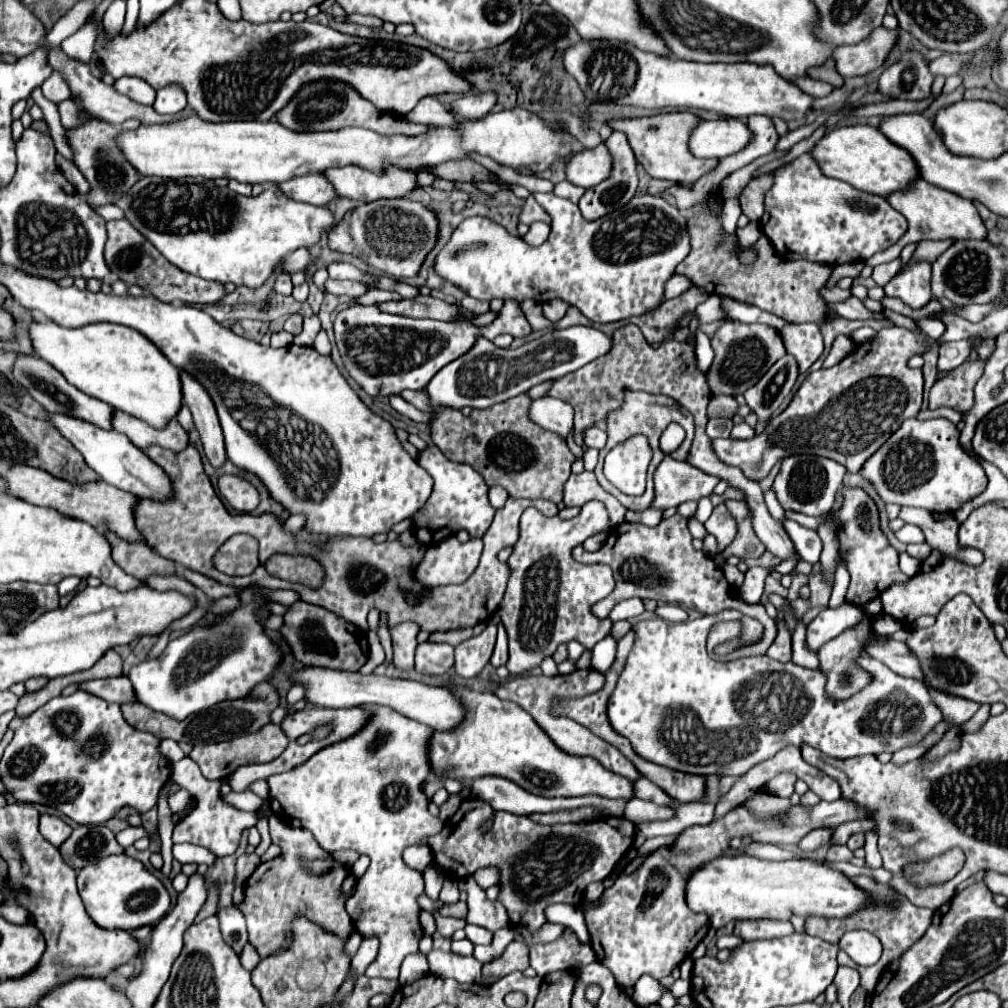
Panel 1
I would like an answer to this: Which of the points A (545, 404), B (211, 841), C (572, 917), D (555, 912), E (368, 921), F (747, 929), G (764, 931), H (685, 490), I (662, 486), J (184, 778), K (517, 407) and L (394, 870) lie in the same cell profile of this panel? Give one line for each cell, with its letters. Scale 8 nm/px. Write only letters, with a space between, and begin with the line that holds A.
A
B J
C D
E L
F G
H I
K

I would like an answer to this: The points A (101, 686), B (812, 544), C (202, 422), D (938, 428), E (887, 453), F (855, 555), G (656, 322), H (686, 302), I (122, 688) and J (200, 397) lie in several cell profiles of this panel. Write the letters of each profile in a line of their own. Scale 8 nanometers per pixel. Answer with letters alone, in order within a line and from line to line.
A I
B
C J
D E
F
G H

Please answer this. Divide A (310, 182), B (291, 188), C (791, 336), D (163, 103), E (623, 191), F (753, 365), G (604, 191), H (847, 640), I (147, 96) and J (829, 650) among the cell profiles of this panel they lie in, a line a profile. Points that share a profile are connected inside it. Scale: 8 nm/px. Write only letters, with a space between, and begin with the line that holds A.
A B
C
D
E G
F
H J
I

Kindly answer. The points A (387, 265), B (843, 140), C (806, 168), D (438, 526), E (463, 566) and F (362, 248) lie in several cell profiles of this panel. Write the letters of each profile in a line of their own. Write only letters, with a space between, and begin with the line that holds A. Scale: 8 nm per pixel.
A F
B
C
D
E

